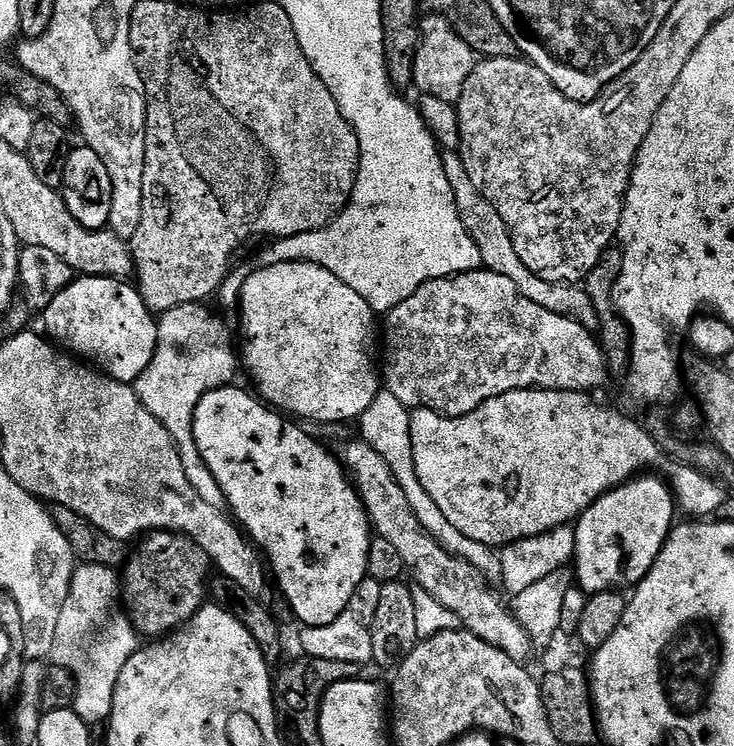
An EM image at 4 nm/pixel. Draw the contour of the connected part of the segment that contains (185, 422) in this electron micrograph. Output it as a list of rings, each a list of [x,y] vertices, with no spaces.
[[[203,303],[183,304],[174,310],[159,313],[154,358],[150,358],[150,366],[146,366],[134,387],[144,409],[171,434],[192,489],[202,498],[202,502],[220,508],[220,488],[196,452],[192,418],[198,402],[206,393],[233,383],[232,375],[236,368],[238,372],[238,356],[232,353],[227,326],[204,307]]]

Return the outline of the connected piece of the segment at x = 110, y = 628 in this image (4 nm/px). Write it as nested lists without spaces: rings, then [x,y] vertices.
[[[93,564],[73,567],[70,590],[66,602],[62,602],[58,626],[54,629],[51,663],[70,670],[76,683],[72,708],[89,726],[103,725],[107,721],[118,674],[122,674],[122,666],[126,666],[138,647],[138,634],[118,603],[121,596],[117,569]]]

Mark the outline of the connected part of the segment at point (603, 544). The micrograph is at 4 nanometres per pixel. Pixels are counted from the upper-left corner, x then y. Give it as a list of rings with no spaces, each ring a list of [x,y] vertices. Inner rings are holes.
[[[644,474],[603,492],[576,517],[576,533],[572,536],[572,548],[570,544],[570,564],[572,560],[572,568],[576,571],[575,587],[581,593],[595,594],[617,587],[615,584],[624,576],[624,563],[628,560],[628,552],[634,551],[656,528],[656,519],[659,518],[660,507],[664,504],[664,492],[666,496],[665,485],[655,475]]]

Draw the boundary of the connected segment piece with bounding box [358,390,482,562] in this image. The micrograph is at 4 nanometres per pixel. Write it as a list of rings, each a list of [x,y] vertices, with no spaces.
[[[386,390],[377,391],[374,402],[370,402],[370,406],[366,406],[366,410],[360,415],[358,421],[358,427],[360,427],[359,439],[370,445],[388,463],[388,467],[392,470],[392,477],[400,484],[400,489],[404,492],[409,507],[412,508],[412,512],[417,519],[420,520],[420,527],[433,540],[443,545],[453,556],[472,562],[475,556],[482,552],[481,545],[476,544],[462,534],[458,534],[446,522],[446,518],[437,510],[432,499],[424,493],[422,486],[418,482],[416,471],[412,465],[412,447],[410,446],[410,436],[408,434],[409,415],[409,409],[405,408],[402,402],[398,402],[398,398],[394,398],[394,394],[390,394]]]

